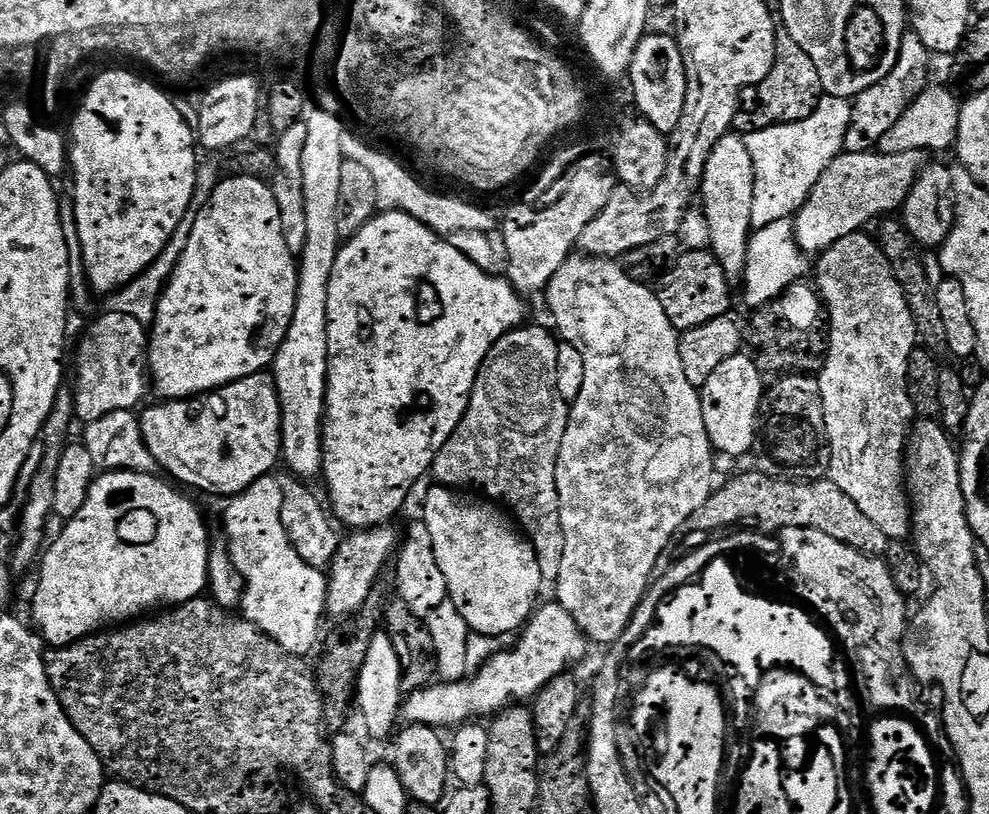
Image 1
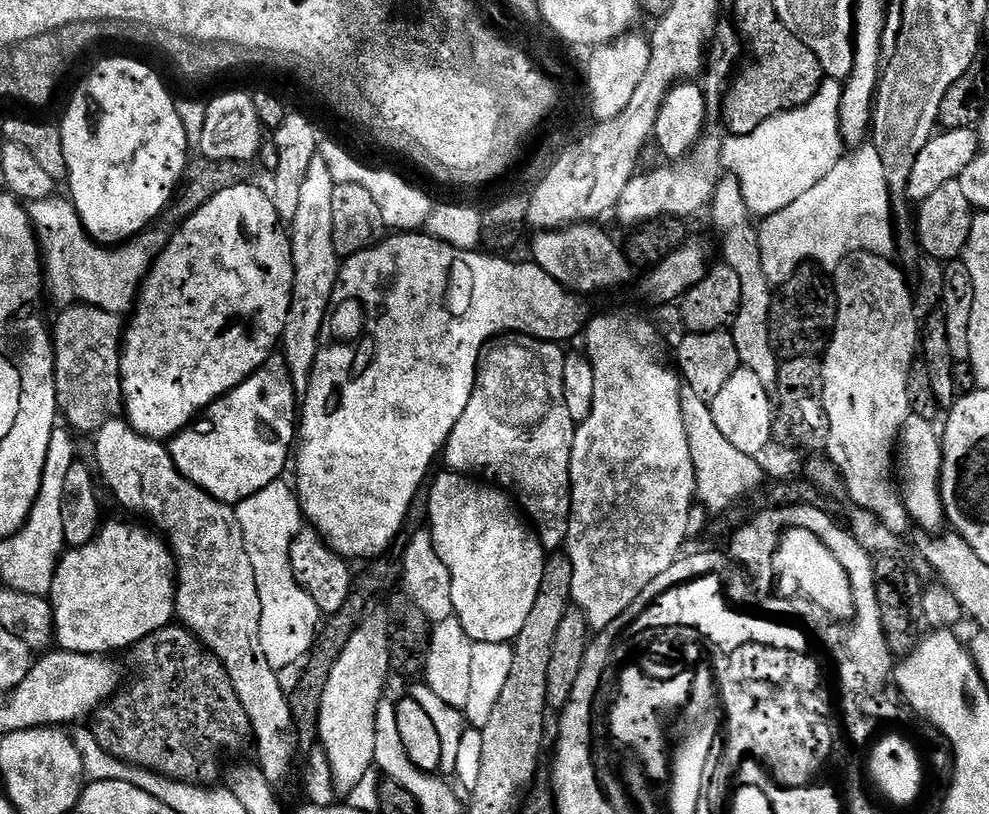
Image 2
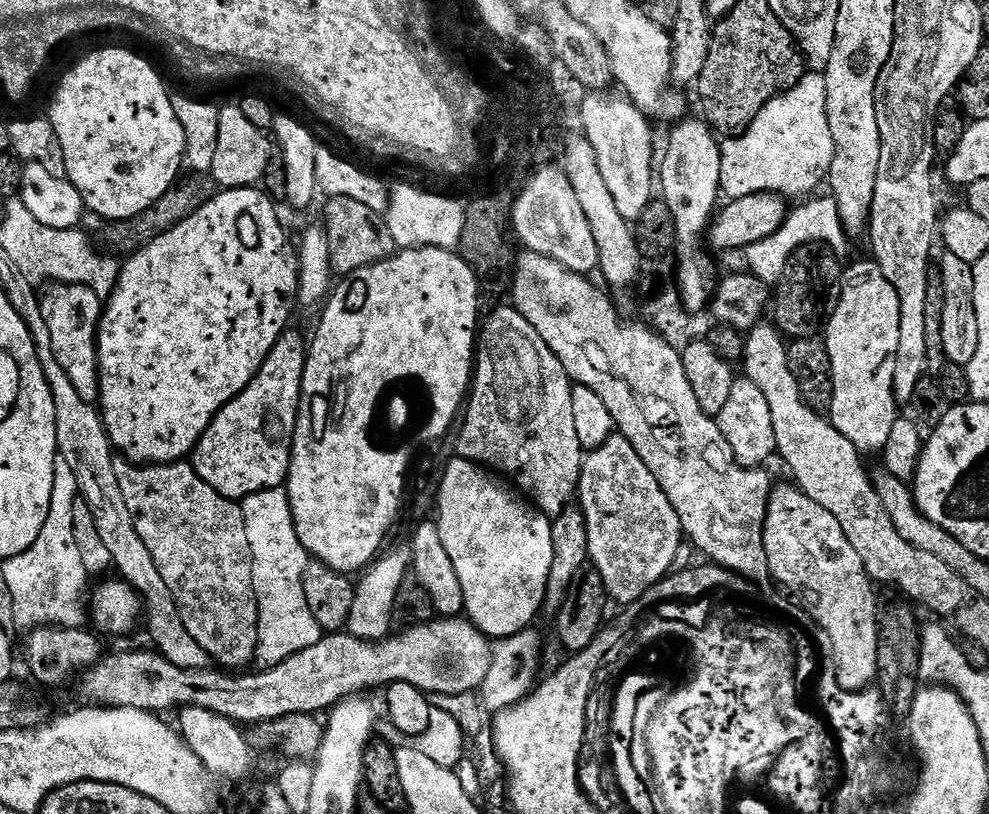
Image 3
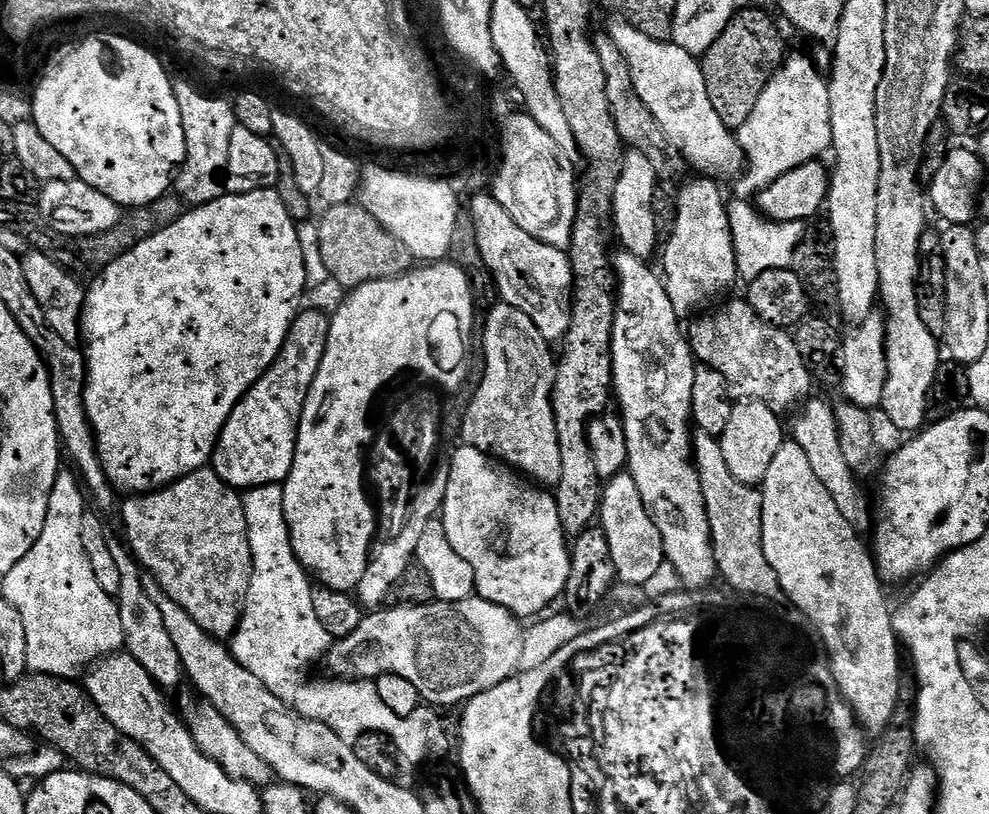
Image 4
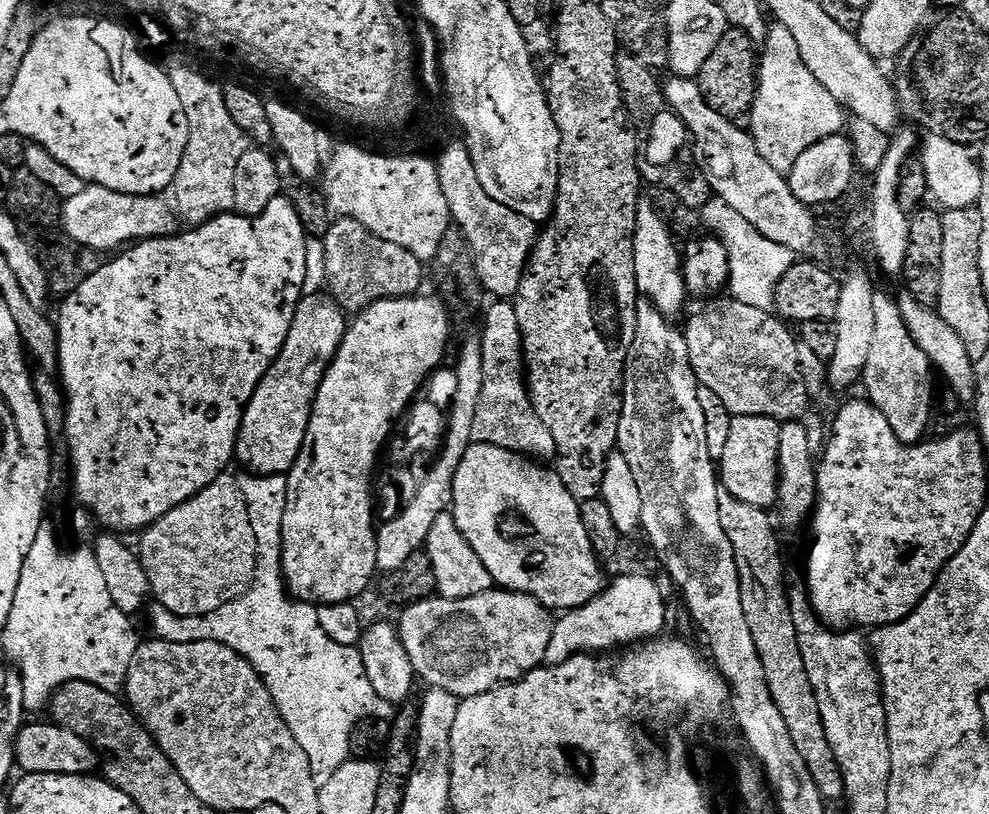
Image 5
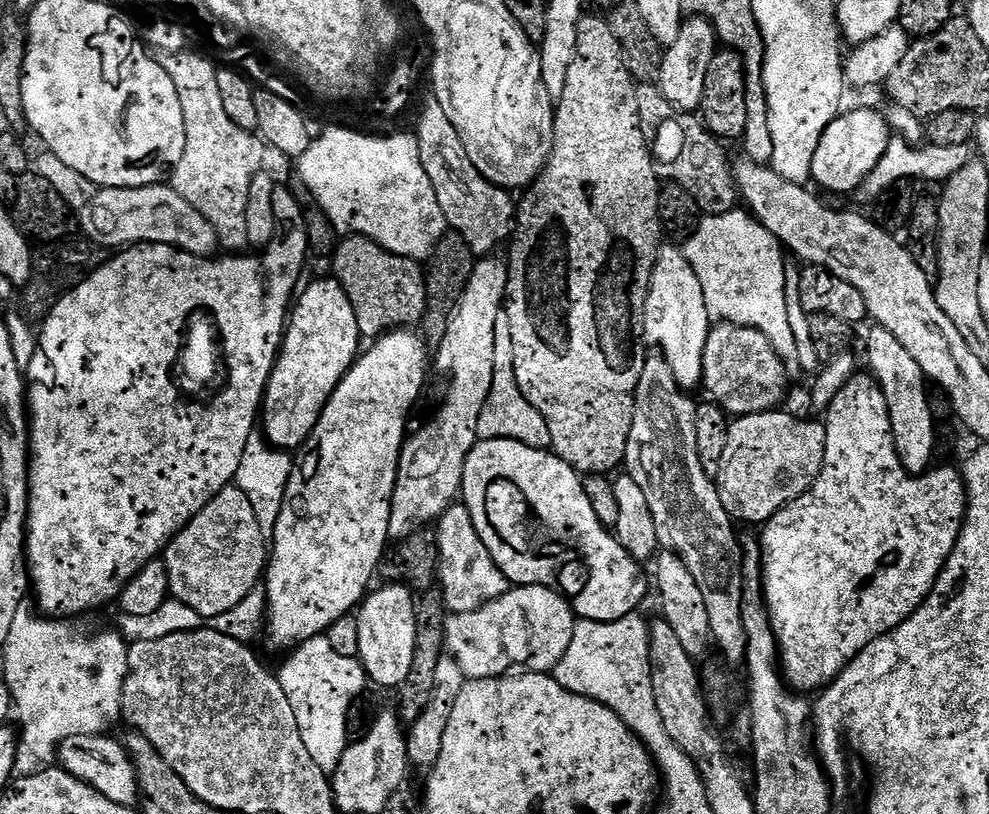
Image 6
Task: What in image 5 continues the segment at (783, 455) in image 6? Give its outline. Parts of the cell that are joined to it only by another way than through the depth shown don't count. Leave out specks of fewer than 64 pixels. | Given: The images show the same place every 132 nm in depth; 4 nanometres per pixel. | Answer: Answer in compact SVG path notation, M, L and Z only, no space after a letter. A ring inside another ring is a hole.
M732 417L730 439L718 462L718 479L723 491L729 492L738 502L747 502L755 508L771 509L780 498L780 442L779 420L770 417Z

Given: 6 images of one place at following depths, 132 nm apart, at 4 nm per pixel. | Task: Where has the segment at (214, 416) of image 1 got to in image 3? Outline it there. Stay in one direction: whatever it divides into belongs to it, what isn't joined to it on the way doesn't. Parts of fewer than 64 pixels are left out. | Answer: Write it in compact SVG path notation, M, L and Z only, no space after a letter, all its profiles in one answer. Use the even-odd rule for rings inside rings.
M286 330L274 342L270 354L262 362L258 374L238 393L210 422L210 426L196 443L190 463L192 469L218 494L237 502L268 488L281 487L288 479L288 467L292 461L292 436L296 432L296 415L300 412L300 391L308 361L306 336Z

